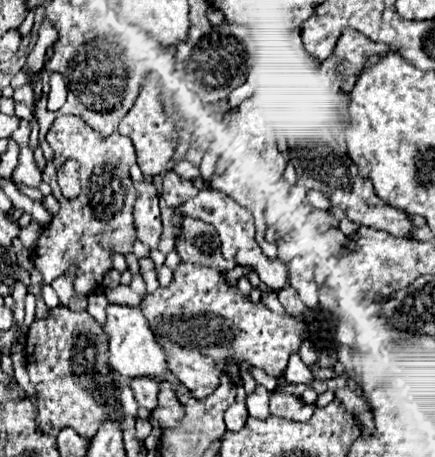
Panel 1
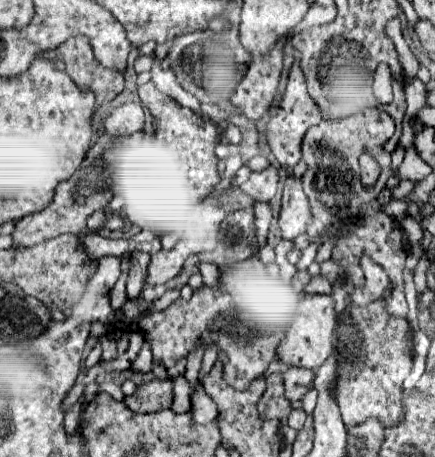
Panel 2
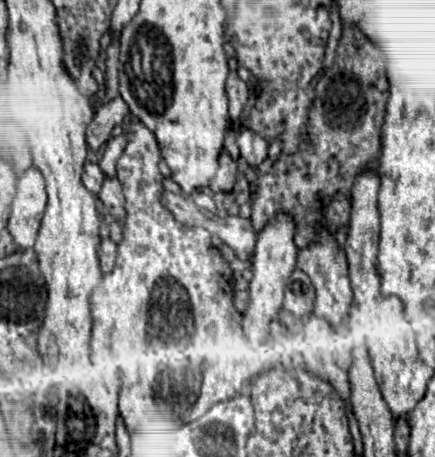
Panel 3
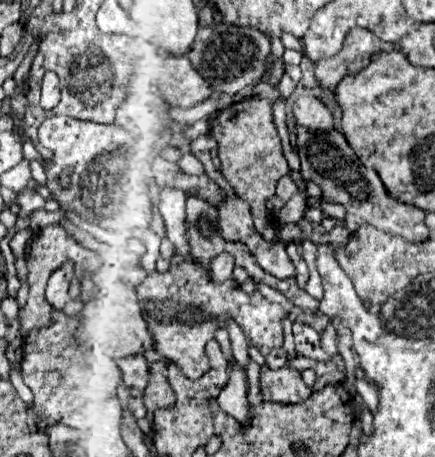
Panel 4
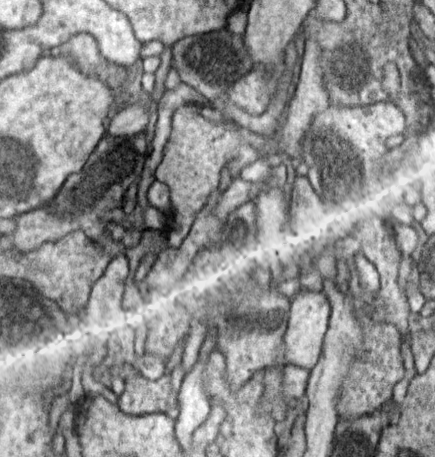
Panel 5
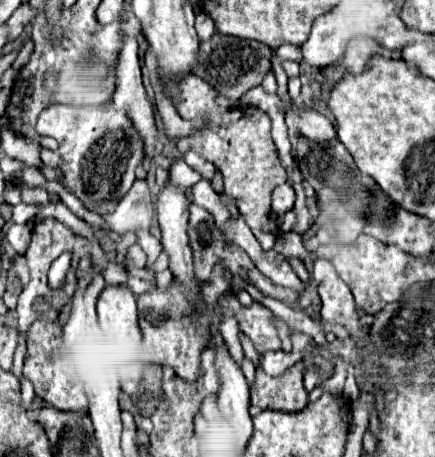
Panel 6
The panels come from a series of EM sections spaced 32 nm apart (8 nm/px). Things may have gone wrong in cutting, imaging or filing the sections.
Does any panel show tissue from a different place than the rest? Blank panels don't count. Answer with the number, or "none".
3

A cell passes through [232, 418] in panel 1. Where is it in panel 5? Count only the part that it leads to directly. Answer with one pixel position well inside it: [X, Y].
[193, 404]

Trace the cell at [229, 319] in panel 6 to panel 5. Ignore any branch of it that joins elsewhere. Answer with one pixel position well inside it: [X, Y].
[192, 343]

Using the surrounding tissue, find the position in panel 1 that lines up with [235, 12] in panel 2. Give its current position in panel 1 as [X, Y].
[194, 5]

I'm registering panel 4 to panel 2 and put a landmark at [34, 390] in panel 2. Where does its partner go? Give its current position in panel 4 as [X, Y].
[401, 381]

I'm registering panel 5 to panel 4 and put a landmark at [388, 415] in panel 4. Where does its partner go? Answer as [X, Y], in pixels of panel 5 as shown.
[39, 427]

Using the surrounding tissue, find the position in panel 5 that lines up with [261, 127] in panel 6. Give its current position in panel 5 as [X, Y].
[181, 124]

